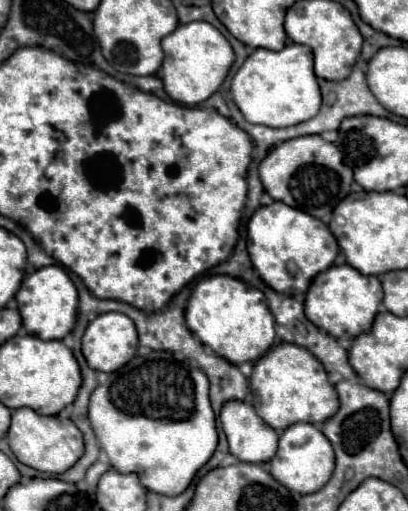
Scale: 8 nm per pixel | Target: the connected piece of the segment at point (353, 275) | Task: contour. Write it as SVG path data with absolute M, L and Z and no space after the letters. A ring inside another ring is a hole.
M350 265L330 267L316 275L314 283L310 285L304 301L306 317L326 333L338 339L354 339L360 333L368 331L374 323L374 317L380 311L382 303L382 285L374 275L362 275Z

